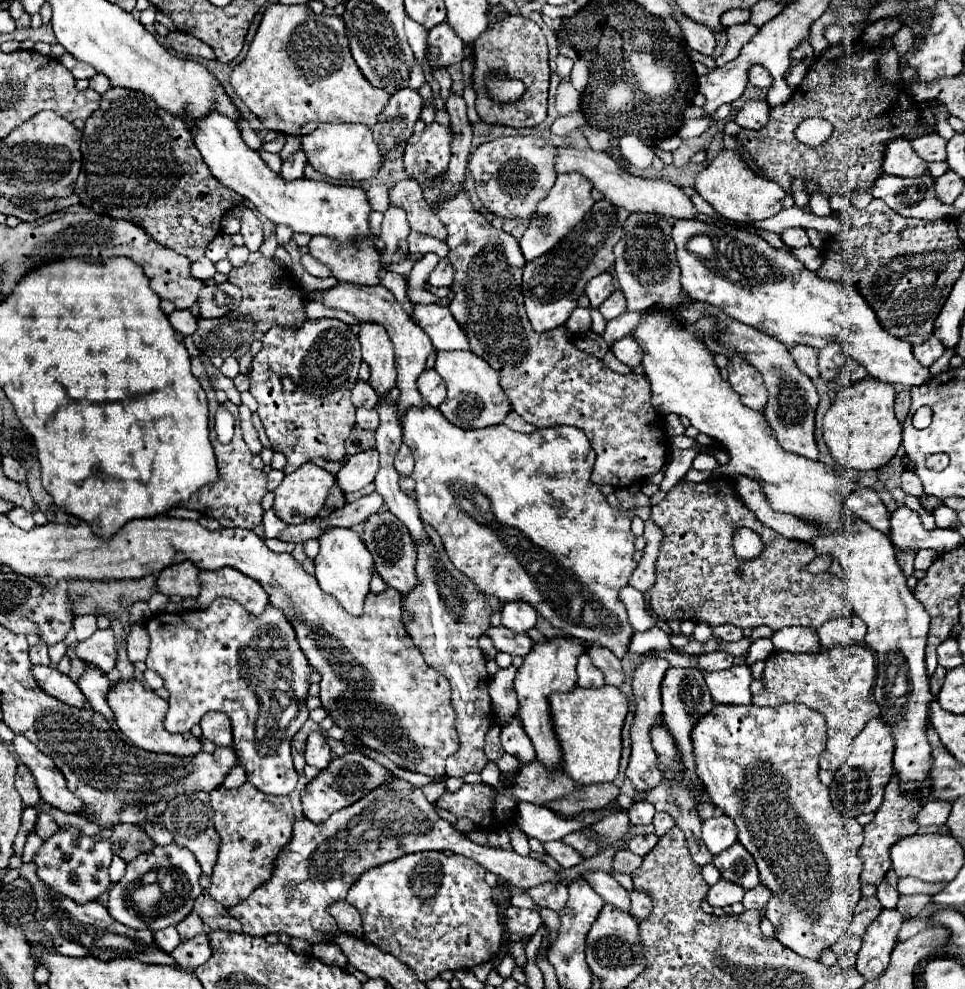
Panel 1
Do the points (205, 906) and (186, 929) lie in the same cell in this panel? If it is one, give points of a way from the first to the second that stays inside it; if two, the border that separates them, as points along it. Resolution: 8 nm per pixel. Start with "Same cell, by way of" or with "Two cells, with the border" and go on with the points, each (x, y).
Two cells, with the border (194, 910), (196, 911), (196, 914), (199, 915), (199, 917), (201, 918), (201, 921), (203, 921), (205, 927)

